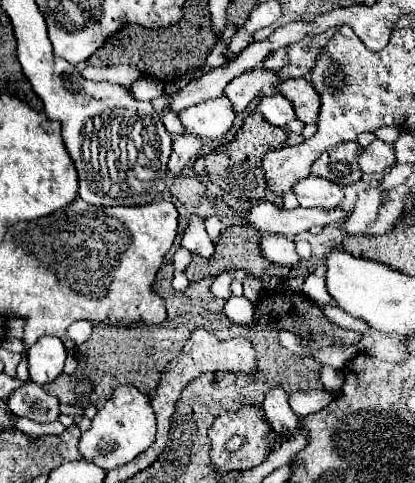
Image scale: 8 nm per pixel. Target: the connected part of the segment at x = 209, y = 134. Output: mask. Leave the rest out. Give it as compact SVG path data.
M227 96L199 102L179 114L181 122L187 126L187 132L203 138L205 142L223 138L229 132L235 116L237 112Z

